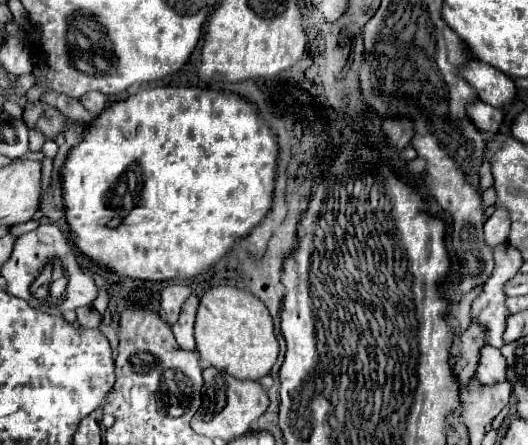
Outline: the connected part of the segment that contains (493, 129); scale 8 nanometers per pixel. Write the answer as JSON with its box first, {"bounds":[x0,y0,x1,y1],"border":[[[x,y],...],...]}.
{"bounds":[468,102,502,134],"border":[[[476,102],[472,106],[468,106],[468,116],[472,118],[472,122],[476,122],[476,126],[480,126],[480,130],[488,132],[488,134],[496,134],[500,124],[502,124],[502,110],[494,108],[486,102]]]}

